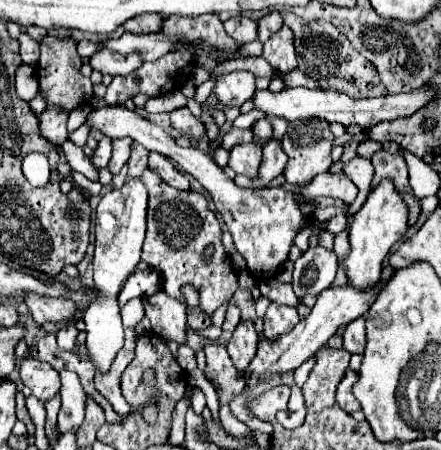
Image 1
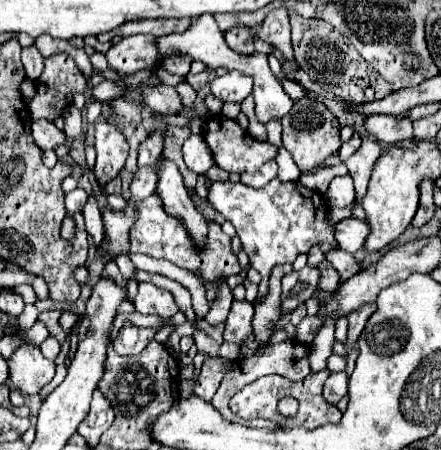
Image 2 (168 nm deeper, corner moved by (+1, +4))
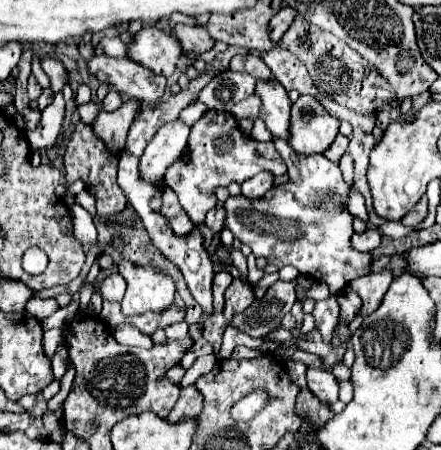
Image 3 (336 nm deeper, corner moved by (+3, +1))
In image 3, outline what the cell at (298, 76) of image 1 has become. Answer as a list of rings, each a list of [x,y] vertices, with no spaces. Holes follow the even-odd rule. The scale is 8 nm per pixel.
[[[283,7],[277,15],[273,15],[273,19],[269,21],[269,37],[273,41],[273,45],[279,43],[279,39],[283,37],[283,33],[289,29],[289,25],[293,23],[297,11],[293,11],[291,7]]]

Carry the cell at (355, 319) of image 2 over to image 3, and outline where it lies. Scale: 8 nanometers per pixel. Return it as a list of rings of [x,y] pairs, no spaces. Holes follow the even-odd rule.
[[[381,271],[381,273],[371,273],[371,275],[357,277],[353,283],[349,283],[349,287],[353,291],[357,291],[357,295],[363,301],[363,305],[357,313],[359,317],[367,317],[373,311],[377,311],[377,307],[381,305],[383,295],[389,289],[391,281],[393,281],[393,275],[389,271]]]

